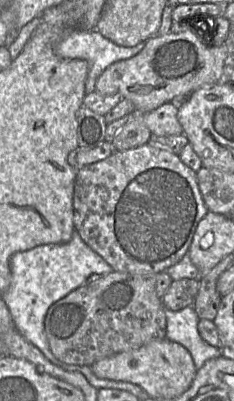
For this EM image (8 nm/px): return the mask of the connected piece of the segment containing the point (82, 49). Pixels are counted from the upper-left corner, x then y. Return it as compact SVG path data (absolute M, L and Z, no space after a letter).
M72 30L59 40L55 52L62 58L81 59L88 63L85 93L89 94L95 91L97 79L108 66L135 56L143 49L145 42L142 41L132 47L123 47L96 30Z

